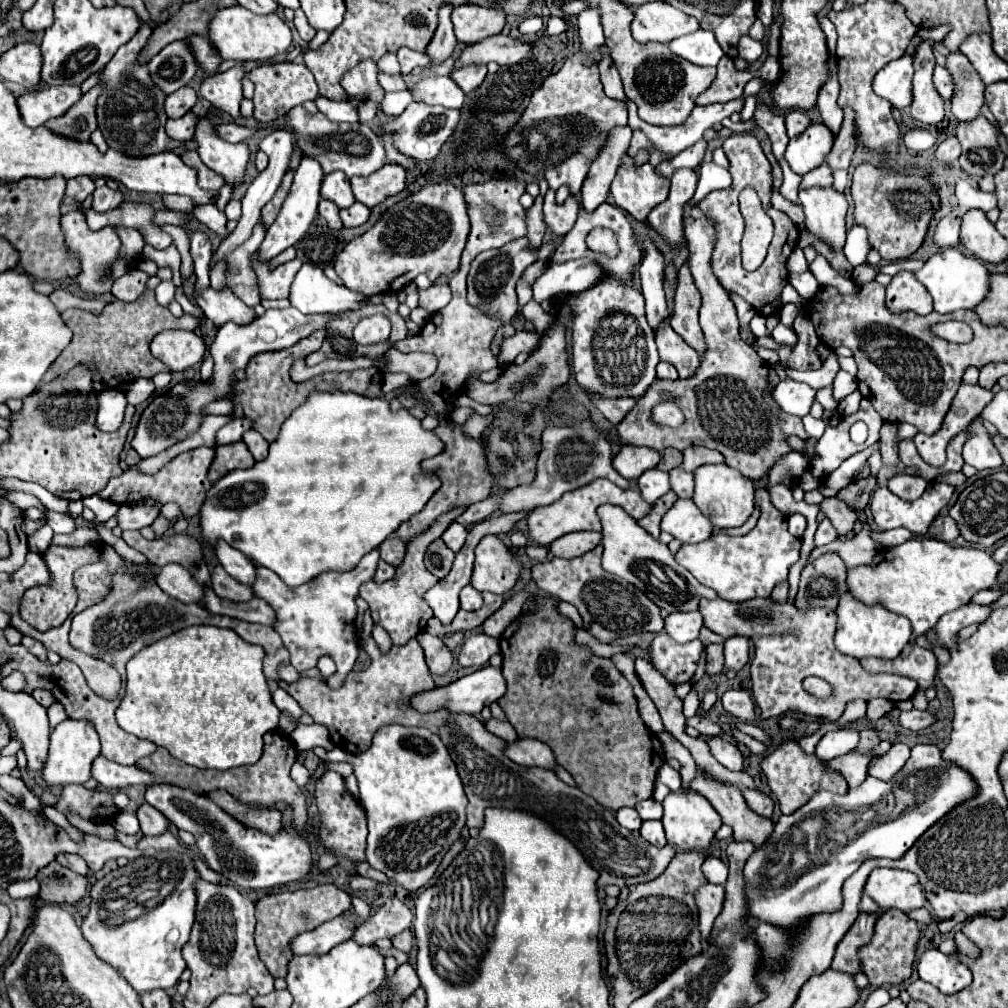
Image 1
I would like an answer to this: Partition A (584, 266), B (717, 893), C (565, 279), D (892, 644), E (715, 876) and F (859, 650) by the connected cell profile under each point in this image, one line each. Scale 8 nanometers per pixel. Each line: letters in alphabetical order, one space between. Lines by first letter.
A C
B
D F
E

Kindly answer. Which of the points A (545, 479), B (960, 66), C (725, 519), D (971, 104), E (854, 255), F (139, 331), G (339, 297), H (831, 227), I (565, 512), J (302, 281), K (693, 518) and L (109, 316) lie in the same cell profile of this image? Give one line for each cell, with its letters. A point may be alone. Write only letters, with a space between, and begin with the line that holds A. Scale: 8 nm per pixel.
A
B D
C
E
F L
G J
H
I
K

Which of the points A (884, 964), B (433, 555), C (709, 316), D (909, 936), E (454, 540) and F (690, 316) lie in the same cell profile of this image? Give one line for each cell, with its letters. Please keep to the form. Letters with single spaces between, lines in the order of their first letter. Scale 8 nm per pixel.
A D
B
C
E
F

